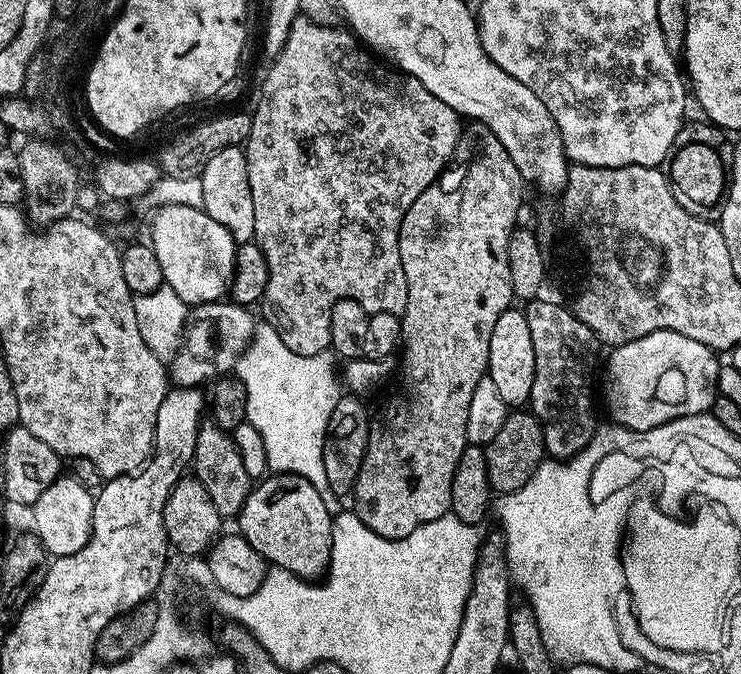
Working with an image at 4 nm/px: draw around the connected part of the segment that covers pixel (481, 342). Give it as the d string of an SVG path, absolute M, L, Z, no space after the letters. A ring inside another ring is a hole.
M472 122L461 131L454 159L441 172L436 181L418 198L414 198L414 206L406 210L400 227L398 238L398 254L402 258L402 270L406 274L406 290L408 291L408 305L404 307L400 321L400 335L402 337L402 353L404 360L399 361L398 377L400 389L384 404L380 413L371 417L368 425L368 445L362 462L362 470L358 470L354 497L356 517L365 524L374 534L383 536L385 540L402 540L423 524L434 522L438 518L449 515L452 503L450 502L450 486L454 482L454 470L458 466L458 458L462 458L462 450L468 447L466 438L466 414L470 410L470 397L474 394L474 386L487 373L488 355L490 354L490 334L494 334L494 322L498 322L498 314L502 314L513 303L510 282L510 267L507 261L507 244L513 229L517 227L515 215L520 203L526 200L526 185L518 174L518 166L510 162L510 154L506 154L506 146L494 138L494 134L485 124Z

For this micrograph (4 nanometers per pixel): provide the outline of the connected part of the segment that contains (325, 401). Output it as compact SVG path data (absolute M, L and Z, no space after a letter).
M260 322L256 325L256 333L252 335L248 349L241 354L234 369L235 375L246 386L247 423L262 434L268 468L276 474L289 472L306 478L306 482L310 482L310 486L322 494L326 510L333 514L339 513L341 501L326 482L322 454L330 414L334 414L334 406L342 395L338 364L336 368L335 362L328 352L313 356L294 354L294 350L287 348L282 338L278 338L274 325Z

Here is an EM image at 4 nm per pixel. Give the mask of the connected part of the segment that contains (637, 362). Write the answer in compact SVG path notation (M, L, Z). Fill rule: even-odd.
M658 330L637 340L615 345L609 352L612 353L608 356L608 369L604 372L604 404L612 415L613 425L632 432L645 432L684 416L703 416L716 401L721 361L716 361L719 359L712 349L702 346L702 342L694 342L694 338L686 338L686 334Z

